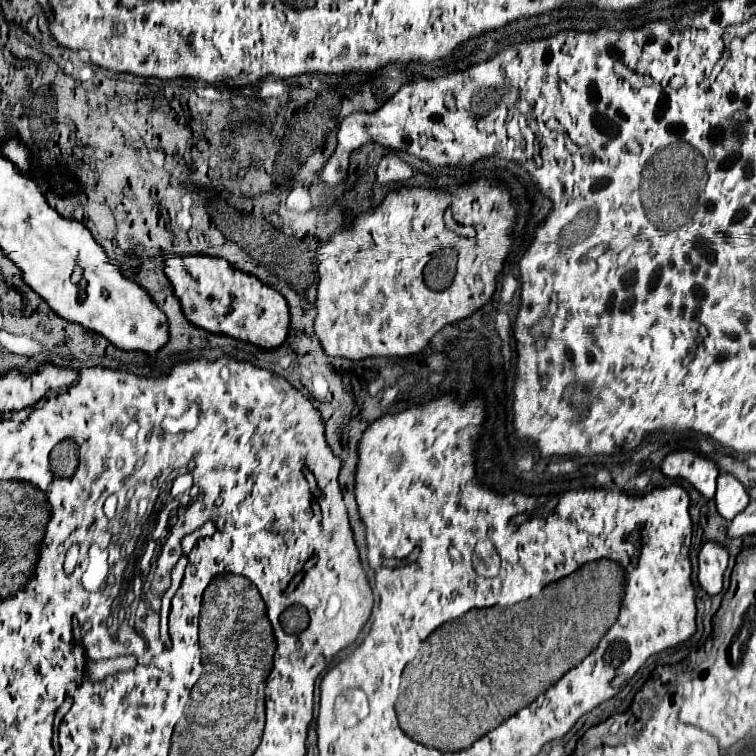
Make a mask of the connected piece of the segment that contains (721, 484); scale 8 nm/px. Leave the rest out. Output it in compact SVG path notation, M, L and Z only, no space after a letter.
M721 474L717 478L715 504L723 518L733 520L733 516L737 516L749 504L749 492L745 484L737 480L733 474Z

